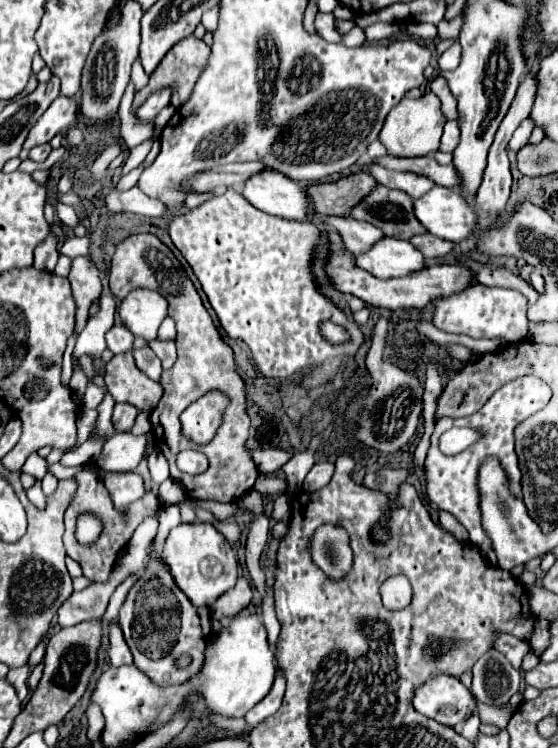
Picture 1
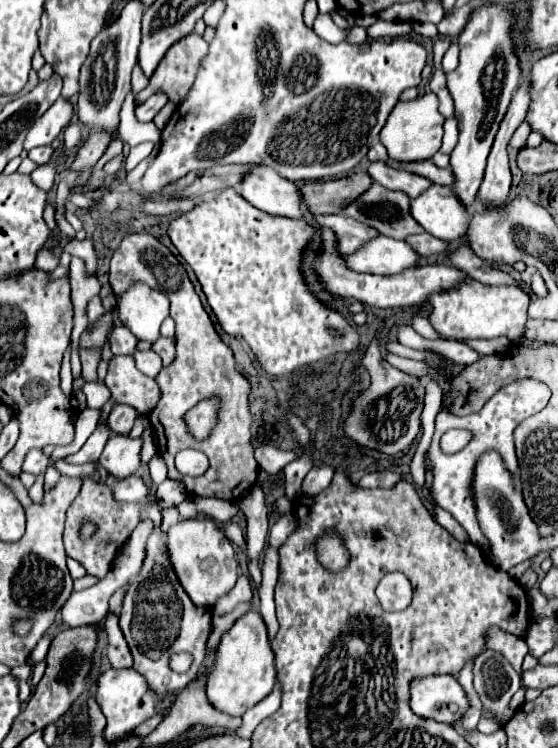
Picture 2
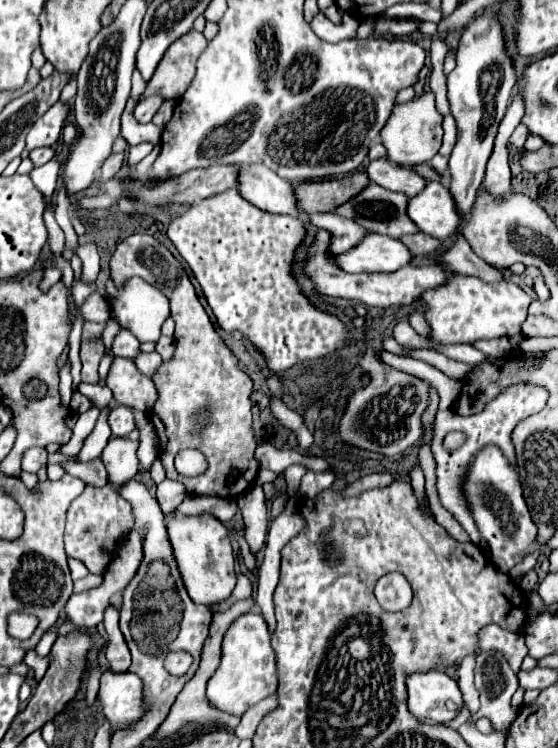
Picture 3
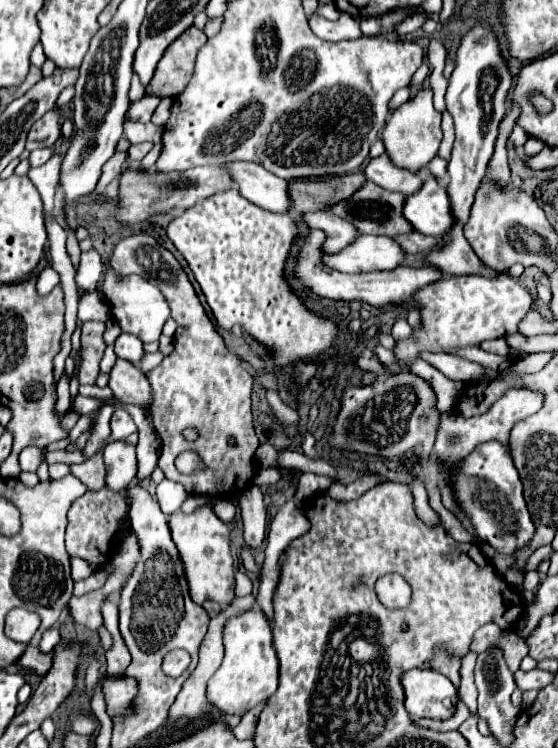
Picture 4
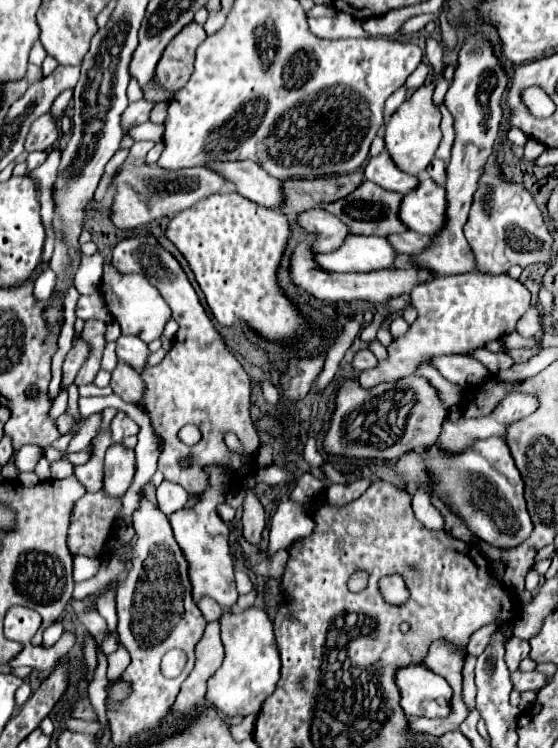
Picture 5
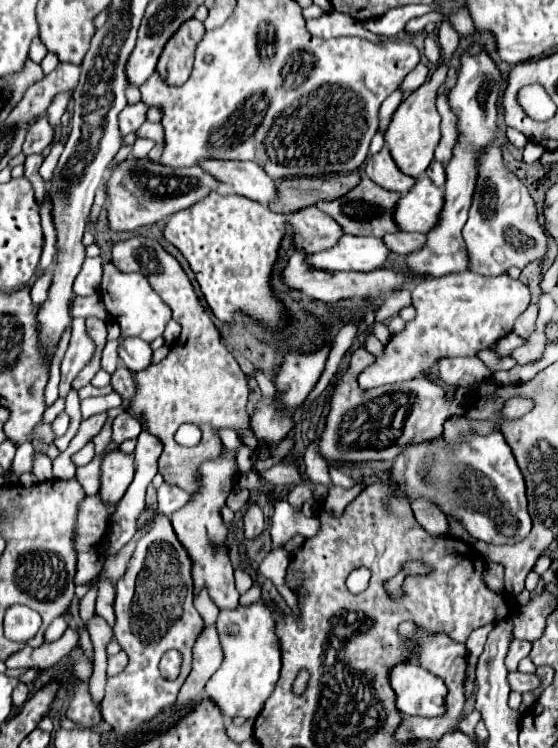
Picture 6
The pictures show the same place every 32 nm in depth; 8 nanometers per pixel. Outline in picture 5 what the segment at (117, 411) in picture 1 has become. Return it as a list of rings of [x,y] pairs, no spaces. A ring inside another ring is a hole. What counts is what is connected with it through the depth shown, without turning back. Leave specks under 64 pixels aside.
[[[118,410],[118,414],[112,418],[112,442],[122,442],[134,434],[138,434],[138,424],[126,412]]]

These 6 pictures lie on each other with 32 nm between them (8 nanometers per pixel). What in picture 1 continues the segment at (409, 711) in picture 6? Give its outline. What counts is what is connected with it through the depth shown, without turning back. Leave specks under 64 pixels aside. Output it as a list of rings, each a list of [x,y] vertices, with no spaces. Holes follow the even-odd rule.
[[[438,676],[436,680],[430,680],[418,688],[414,708],[420,714],[438,720],[440,724],[454,728],[476,712],[478,700],[458,678]]]

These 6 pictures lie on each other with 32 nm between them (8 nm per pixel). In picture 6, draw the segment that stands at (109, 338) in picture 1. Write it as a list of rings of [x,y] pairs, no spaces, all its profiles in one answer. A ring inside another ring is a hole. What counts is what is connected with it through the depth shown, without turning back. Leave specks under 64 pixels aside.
[[[120,338],[118,340],[118,356],[122,358],[122,362],[128,368],[132,368],[132,372],[140,372],[150,366],[152,350],[140,338]]]

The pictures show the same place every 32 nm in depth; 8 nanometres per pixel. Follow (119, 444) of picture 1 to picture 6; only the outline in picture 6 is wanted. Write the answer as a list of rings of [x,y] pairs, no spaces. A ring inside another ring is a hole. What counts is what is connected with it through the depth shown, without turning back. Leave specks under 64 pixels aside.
[[[120,448],[110,450],[102,462],[102,480],[100,480],[102,500],[110,504],[120,502],[132,478],[134,478],[134,456],[124,454]]]

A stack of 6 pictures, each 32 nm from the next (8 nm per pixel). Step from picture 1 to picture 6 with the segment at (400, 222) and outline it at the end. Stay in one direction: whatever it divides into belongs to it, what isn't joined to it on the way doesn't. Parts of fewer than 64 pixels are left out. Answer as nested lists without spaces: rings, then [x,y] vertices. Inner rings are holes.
[[[362,178],[362,182],[348,192],[348,196],[342,196],[334,202],[320,202],[316,204],[322,212],[328,212],[334,220],[340,220],[340,226],[346,234],[352,236],[384,236],[388,232],[398,232],[398,224],[394,222],[394,210],[400,200],[400,194],[380,188],[378,184],[372,184],[372,180]]]

